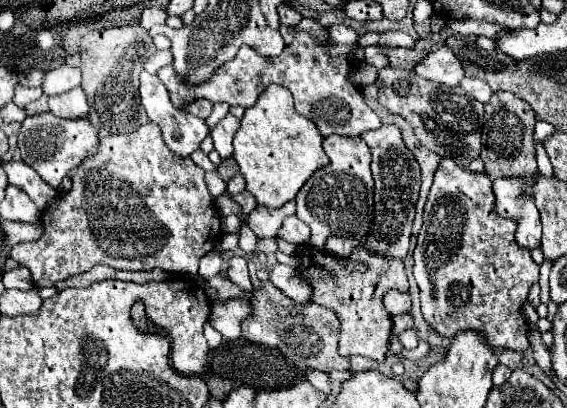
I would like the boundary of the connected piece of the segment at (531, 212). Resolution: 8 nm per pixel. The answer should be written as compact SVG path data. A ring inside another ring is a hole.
M534 179L530 181L530 185L526 185L526 193L522 193L522 185L518 185L518 181L494 181L494 195L498 195L498 213L502 213L504 217L514 217L518 221L518 243L522 247L528 249L536 249L536 245L540 245L540 237L542 237L542 225L540 225L540 215L536 205L532 203L532 185Z

